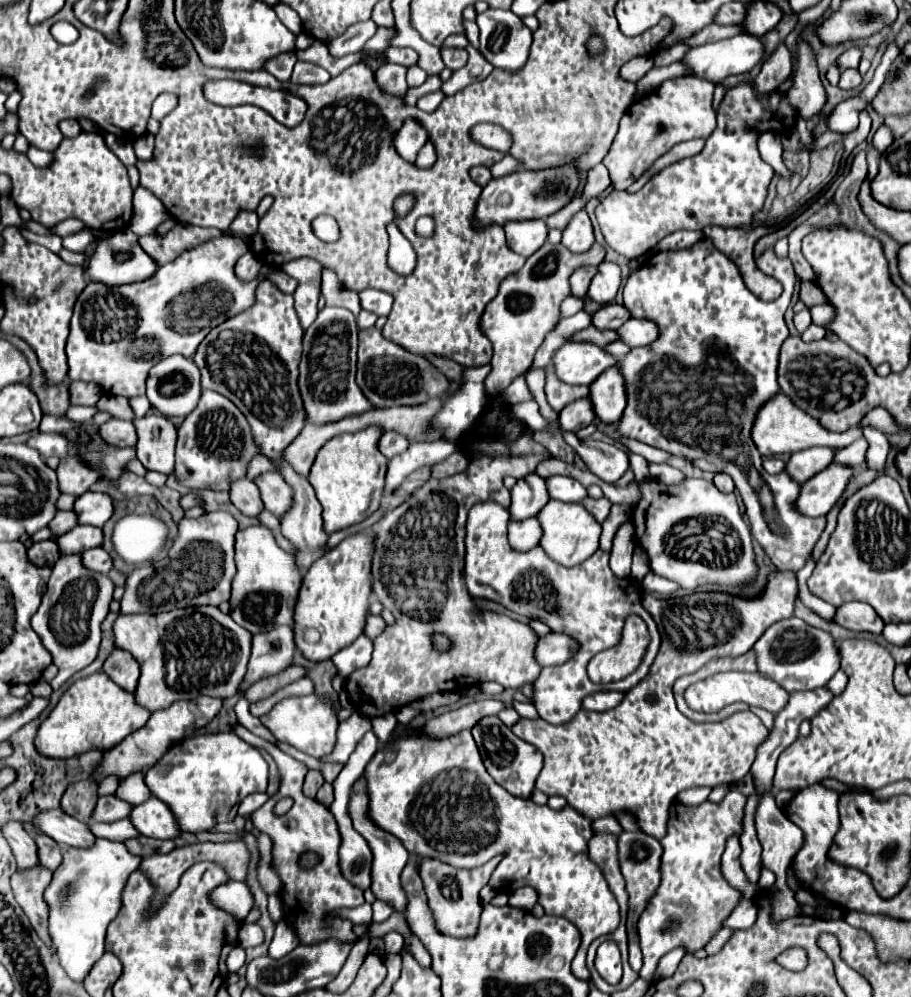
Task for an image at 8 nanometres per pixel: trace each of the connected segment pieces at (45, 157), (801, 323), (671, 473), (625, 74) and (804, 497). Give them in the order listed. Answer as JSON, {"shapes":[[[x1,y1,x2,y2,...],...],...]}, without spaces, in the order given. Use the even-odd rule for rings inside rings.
{"shapes":[[[30,145,28,147,28,159,34,163,34,165,48,165,48,161,52,161,52,153,48,153,48,151,42,151,42,149,38,149,38,147,34,147,34,145]],[[802,309,800,313,796,313,796,315,794,315,794,325,796,325,796,331,798,331,798,333,802,333,810,323,812,323,810,309]],[[656,463,650,465,650,475,652,475,652,479,656,479,660,483,666,483,666,485,684,479,684,475,678,469,674,469,670,465,656,465]],[[642,55,642,57,630,59,626,65,622,65,622,69,620,69,620,79,632,81,632,83,638,81,640,77,644,77,644,75,652,69,652,61,654,61,652,55]],[[830,465,828,469,814,475,800,489,796,499,798,513,806,517,824,517,844,493,852,473,854,471,844,465]]]}

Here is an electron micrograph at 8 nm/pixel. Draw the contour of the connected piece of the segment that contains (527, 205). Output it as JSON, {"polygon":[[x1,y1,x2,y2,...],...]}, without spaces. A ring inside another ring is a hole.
{"polygon":[[574,165,558,167,558,169,544,169,544,171,516,171,500,179,492,179,484,189,476,203,476,221,478,225,498,223,504,221,520,221,520,219,546,219,548,215,556,213,562,205,578,189,578,173]]}

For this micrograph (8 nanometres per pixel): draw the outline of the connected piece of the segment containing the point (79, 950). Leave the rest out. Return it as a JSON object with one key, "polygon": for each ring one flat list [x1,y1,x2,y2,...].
{"polygon":[[96,839,88,849,70,847,64,851,64,859,54,871,52,881,44,891,44,899,50,909,48,933,56,949,56,957,74,981,82,981,92,965,102,957,106,927,118,915,126,881,140,863,142,857,132,855,124,843,108,839]]}

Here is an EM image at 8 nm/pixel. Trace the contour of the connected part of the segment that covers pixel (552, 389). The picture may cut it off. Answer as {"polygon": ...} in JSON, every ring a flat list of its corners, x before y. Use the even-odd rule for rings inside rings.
{"polygon":[[550,369,546,371,546,399,556,413,560,413,560,409,564,409,568,403,578,401,580,397,586,397,586,395,588,395,588,387,566,385,562,381,556,381,556,375]]}

